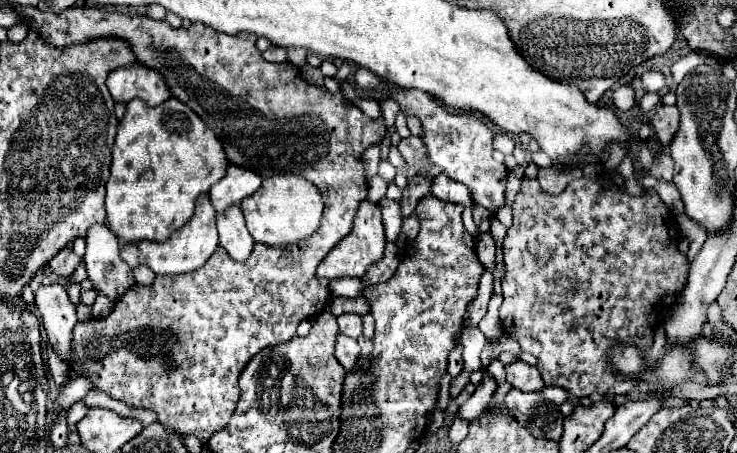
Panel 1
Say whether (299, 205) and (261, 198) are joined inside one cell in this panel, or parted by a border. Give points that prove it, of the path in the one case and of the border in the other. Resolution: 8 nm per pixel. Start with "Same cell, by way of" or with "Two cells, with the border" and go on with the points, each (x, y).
Same cell, by way of (280, 202)

